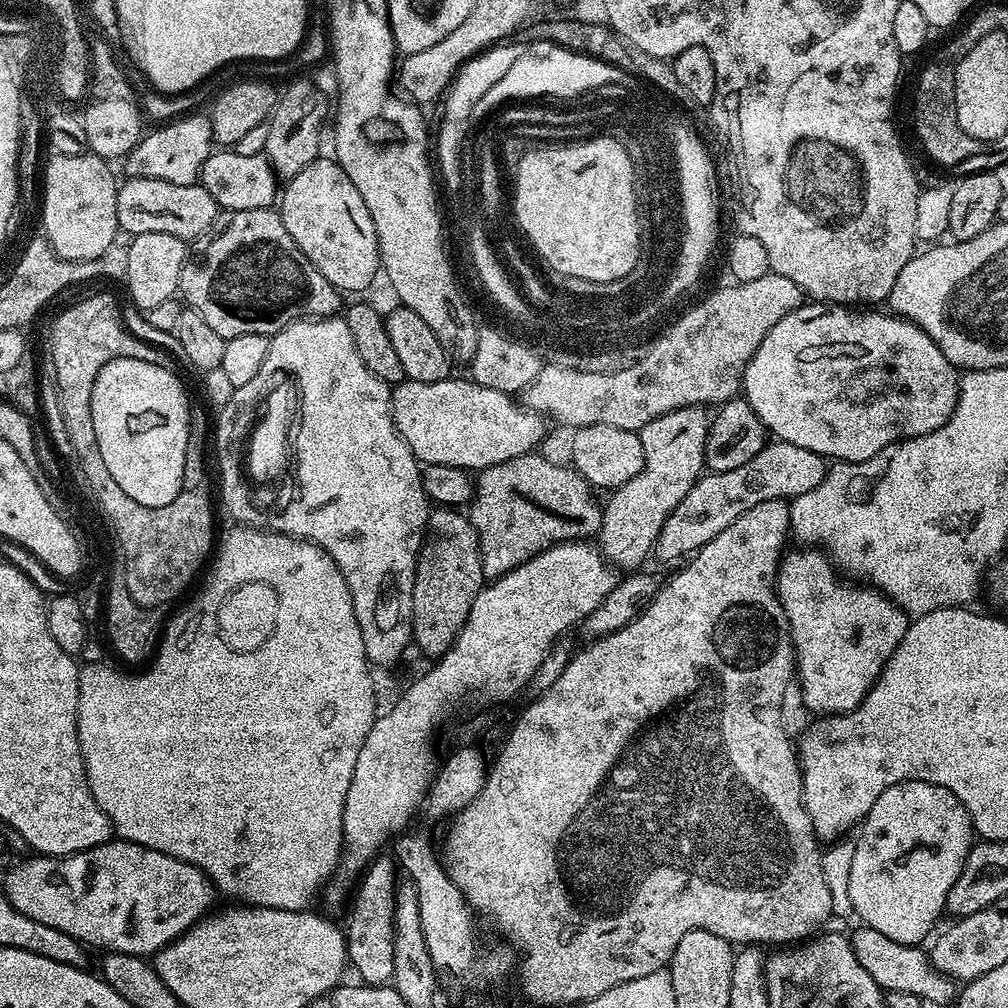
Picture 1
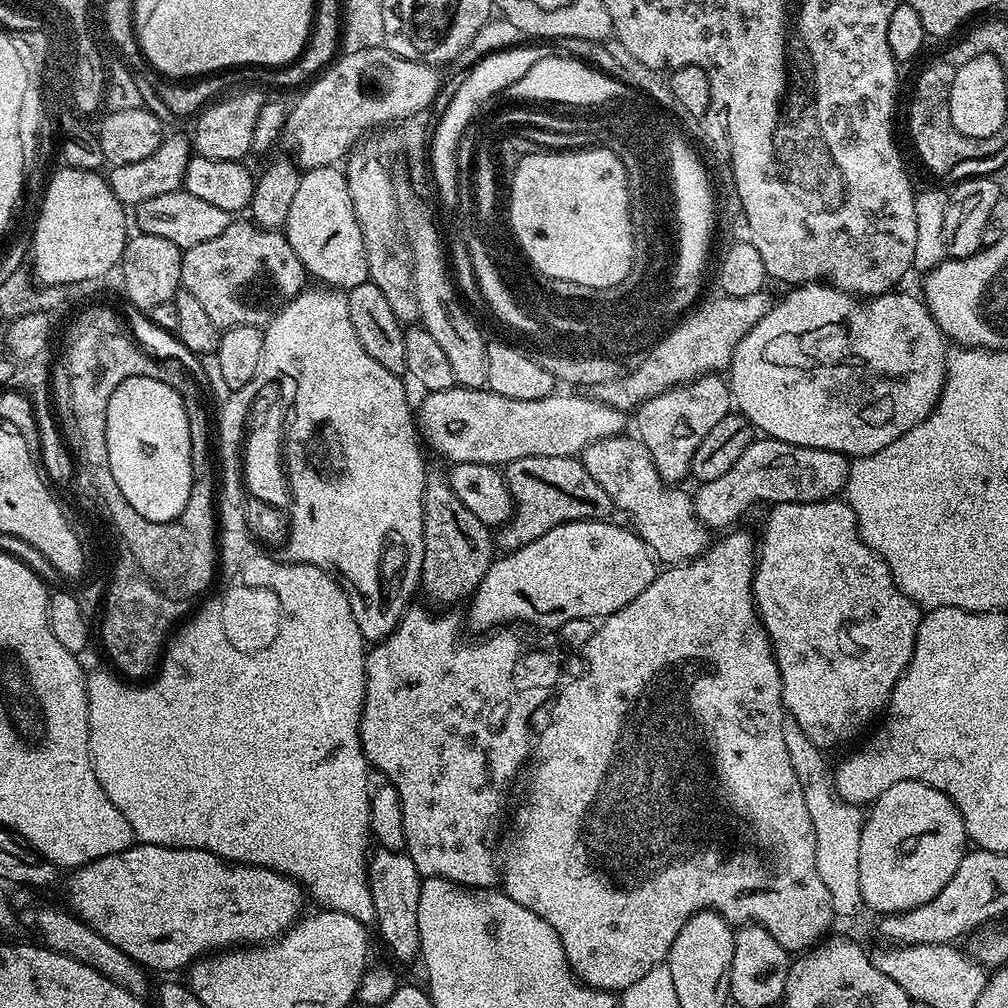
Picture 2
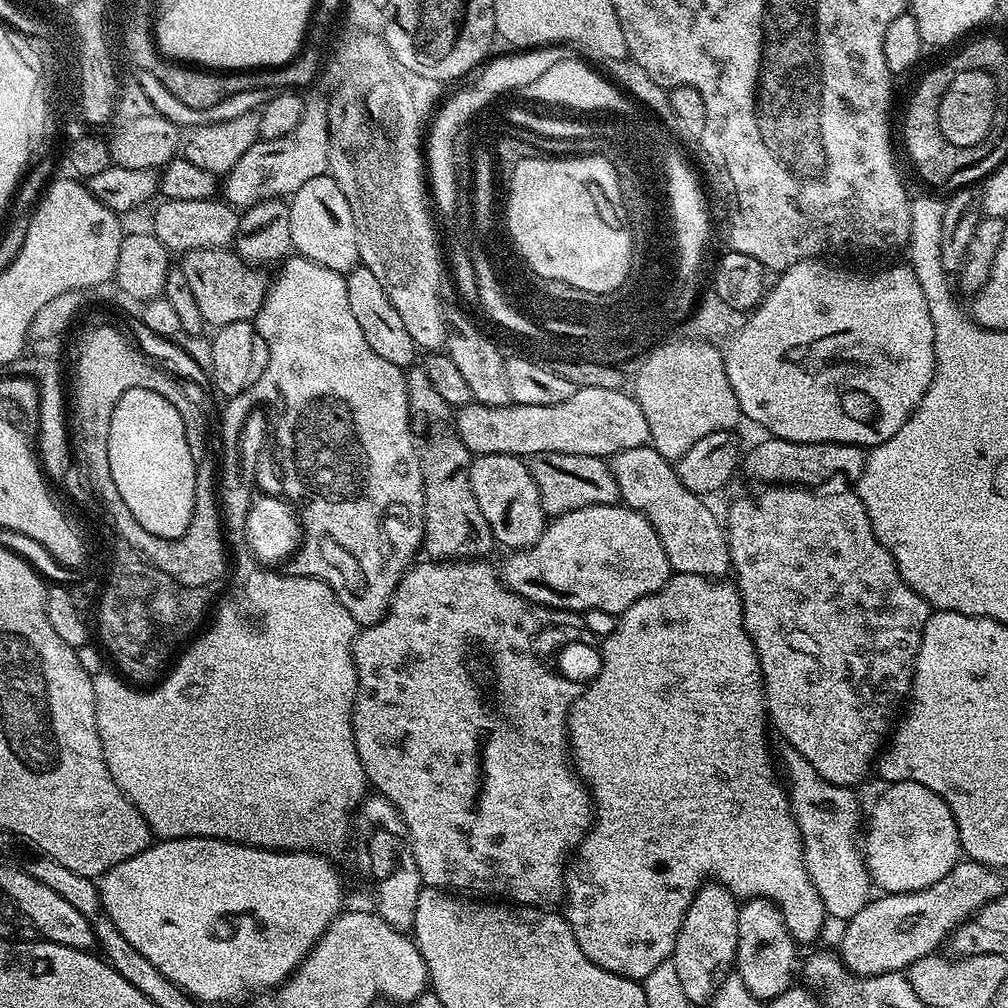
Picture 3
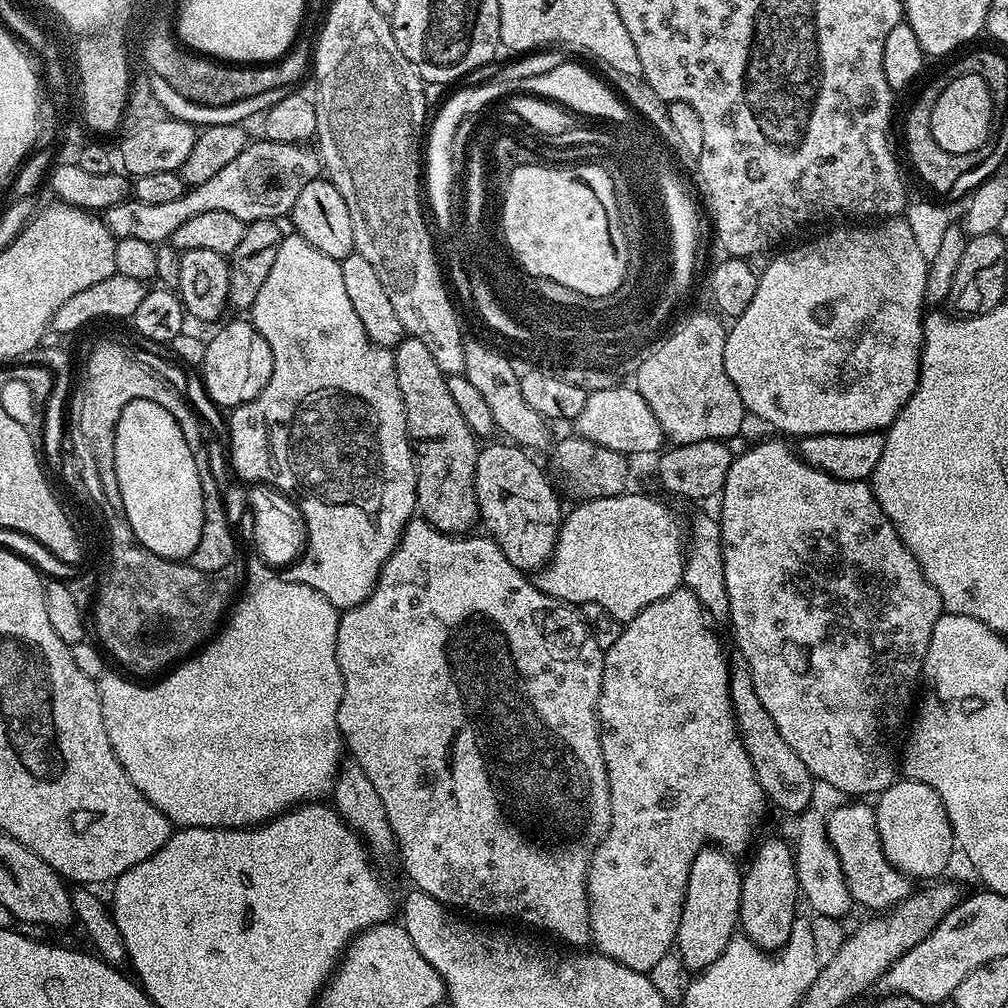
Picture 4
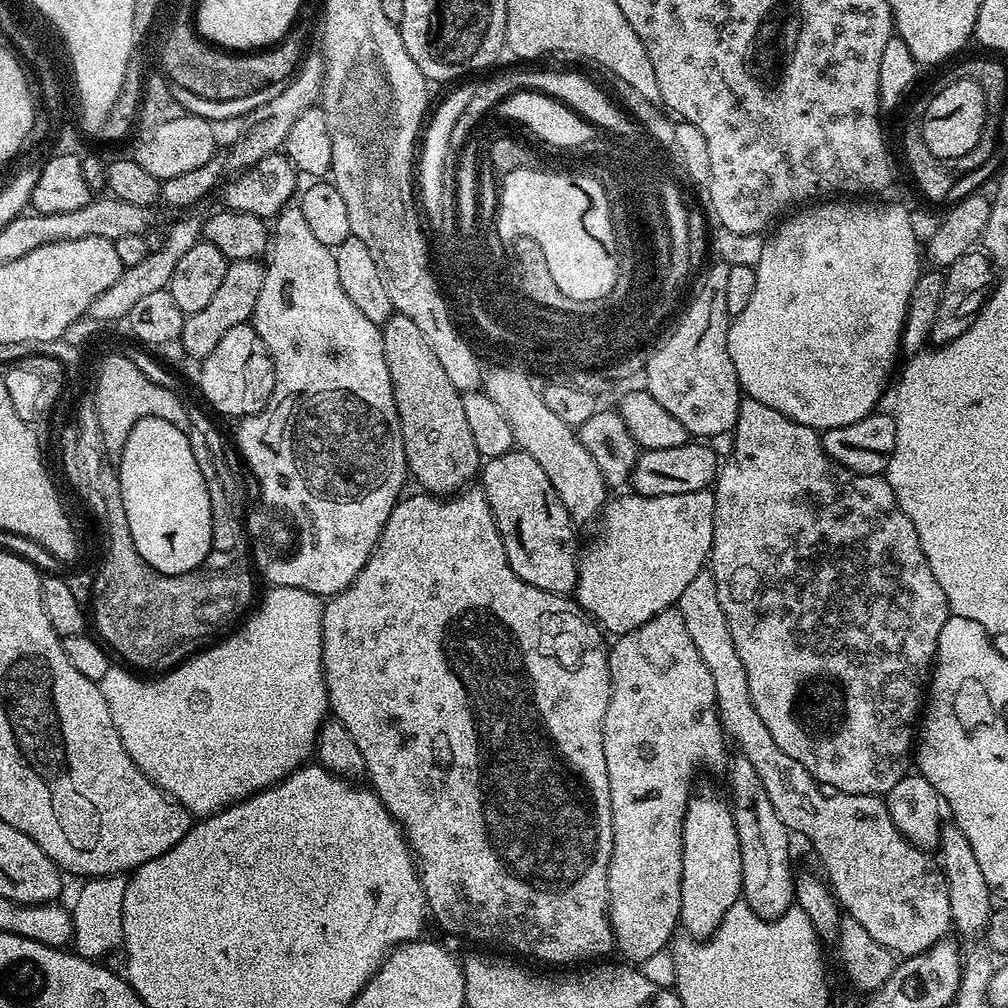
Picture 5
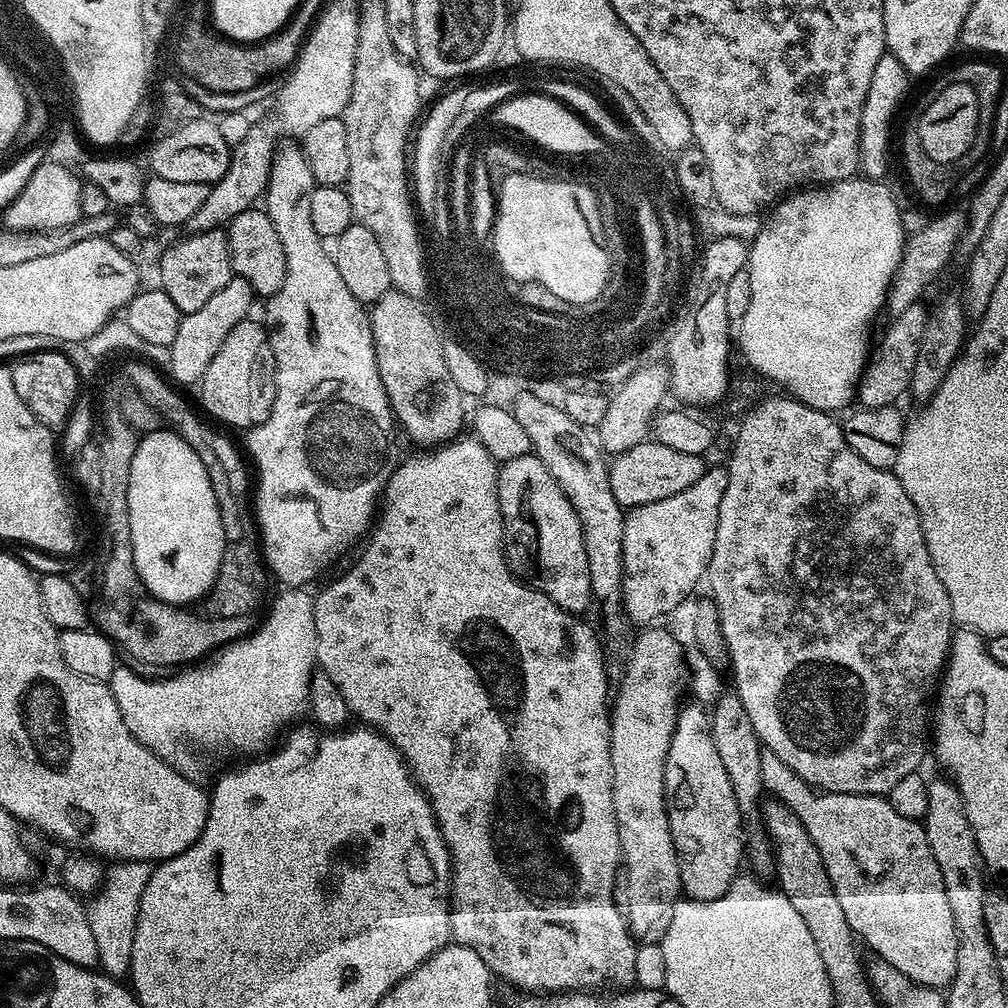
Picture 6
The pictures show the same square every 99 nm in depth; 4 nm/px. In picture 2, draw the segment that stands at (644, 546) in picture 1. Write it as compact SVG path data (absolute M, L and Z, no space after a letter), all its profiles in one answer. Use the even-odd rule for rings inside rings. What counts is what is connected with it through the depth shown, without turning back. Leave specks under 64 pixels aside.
M720 374L700 376L694 380L694 386L688 384L688 390L679 392L690 392L694 402L658 402L655 396L654 402L648 400L634 412L636 424L640 427L639 441L646 446L646 450L650 450L660 477L669 482L680 482L684 475L687 477L691 473L692 459L698 446L702 446L702 438L706 438L706 434L710 434L722 418L730 415L734 404L728 381Z

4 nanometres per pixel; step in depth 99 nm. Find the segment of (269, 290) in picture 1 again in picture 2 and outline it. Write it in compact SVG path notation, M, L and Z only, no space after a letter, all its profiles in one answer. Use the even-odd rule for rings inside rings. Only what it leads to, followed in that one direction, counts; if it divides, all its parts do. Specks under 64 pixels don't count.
M244 218L229 222L218 238L183 249L180 257L183 291L194 294L202 310L206 310L221 330L234 326L259 328L267 325L277 309L306 287L304 267L298 254L294 254L294 246L290 246L287 235L240 219Z

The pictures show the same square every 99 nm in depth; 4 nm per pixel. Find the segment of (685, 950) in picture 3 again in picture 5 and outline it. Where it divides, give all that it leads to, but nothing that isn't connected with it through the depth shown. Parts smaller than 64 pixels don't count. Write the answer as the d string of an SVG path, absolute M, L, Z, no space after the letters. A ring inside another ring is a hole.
M693 795L688 801L688 808L684 812L684 821L682 822L682 906L680 907L679 927L684 928L689 937L693 939L707 939L714 935L718 926L726 918L726 910L730 910L730 906L734 906L741 899L742 893L742 850L738 846L738 830L734 826L734 818L732 817L732 809L727 799L719 800L716 796L699 796Z

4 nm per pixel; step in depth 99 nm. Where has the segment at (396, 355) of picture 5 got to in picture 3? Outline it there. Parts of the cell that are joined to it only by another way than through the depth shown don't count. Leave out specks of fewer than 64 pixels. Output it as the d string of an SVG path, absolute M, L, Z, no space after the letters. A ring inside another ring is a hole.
M423 366L406 372L406 398L412 441L420 459L424 483L423 551L435 560L474 560L487 557L494 548L492 527L474 498L470 486L470 466L474 459L456 429L454 409L438 394Z

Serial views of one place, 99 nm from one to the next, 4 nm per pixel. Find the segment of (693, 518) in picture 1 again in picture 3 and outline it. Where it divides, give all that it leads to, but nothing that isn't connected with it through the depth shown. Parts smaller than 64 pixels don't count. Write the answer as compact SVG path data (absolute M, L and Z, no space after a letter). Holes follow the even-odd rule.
M764 438L761 444L756 444L752 449L745 451L742 456L742 472L761 480L761 485L794 484L819 489L820 484L832 480L841 472L848 482L855 482L862 474L868 461L865 449L857 444L803 444L789 440Z

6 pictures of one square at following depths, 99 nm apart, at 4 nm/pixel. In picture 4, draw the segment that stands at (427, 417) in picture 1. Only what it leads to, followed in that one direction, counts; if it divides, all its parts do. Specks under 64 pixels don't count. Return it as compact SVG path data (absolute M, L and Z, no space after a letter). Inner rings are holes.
M611 386L589 391L586 406L582 406L578 418L574 421L574 428L587 440L615 452L622 452L629 458L640 456L643 452L659 453L666 444L662 426L658 418L654 418L654 410L646 406L646 398L642 398L642 394L632 386L628 388Z

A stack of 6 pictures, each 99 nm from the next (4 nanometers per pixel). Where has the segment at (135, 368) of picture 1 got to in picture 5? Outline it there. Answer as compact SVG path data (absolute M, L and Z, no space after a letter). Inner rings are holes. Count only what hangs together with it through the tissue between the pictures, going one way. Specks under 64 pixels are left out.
M147 416L132 427L124 448L119 454L122 476L122 505L130 521L129 537L135 537L136 544L148 556L151 564L165 572L182 578L194 570L213 551L211 538L211 504L207 480L203 478L194 458L187 431L172 425L162 418Z

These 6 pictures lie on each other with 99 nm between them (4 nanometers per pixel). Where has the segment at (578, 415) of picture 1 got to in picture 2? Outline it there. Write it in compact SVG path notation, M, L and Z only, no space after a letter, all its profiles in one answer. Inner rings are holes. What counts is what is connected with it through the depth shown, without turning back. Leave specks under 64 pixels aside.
M767 291L748 294L746 298L721 295L720 300L712 300L709 304L702 305L697 312L689 311L683 319L674 324L668 340L664 341L656 352L650 353L642 366L628 376L597 385L594 388L595 399L628 414L666 390L680 384L689 384L700 376L723 373L732 367L738 342L742 342L744 335L768 312L768 295Z

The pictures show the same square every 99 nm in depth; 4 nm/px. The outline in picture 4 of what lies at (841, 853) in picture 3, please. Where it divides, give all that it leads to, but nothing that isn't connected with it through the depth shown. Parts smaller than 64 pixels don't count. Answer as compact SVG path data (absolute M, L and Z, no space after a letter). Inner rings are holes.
M816 780L812 786L812 801L808 809L799 813L796 824L796 840L794 839L794 855L796 858L796 877L800 883L800 895L803 903L808 903L820 916L829 916L836 920L854 908L850 894L850 886L846 886L846 878L842 874L842 862L838 862L838 854L834 854L834 846L828 841L828 815L838 810L846 802L846 797L838 786L830 786L830 782Z

